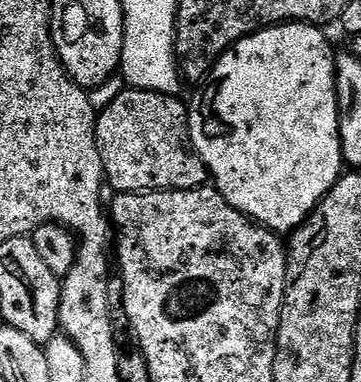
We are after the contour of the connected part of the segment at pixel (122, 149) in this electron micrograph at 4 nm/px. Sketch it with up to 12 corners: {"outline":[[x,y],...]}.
{"outline":[[123,88],[97,114],[107,186],[201,189],[187,102]]}

